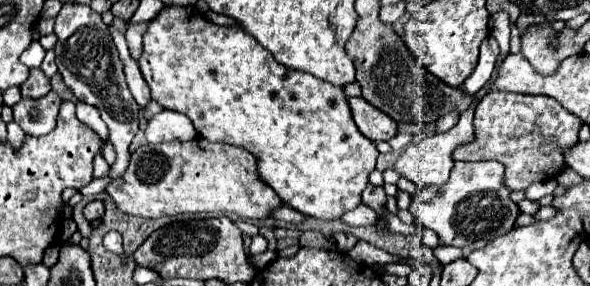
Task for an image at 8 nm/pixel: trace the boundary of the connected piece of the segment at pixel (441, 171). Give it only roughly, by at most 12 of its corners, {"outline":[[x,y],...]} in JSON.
{"outline":[[487,93],[451,130],[409,144],[395,162],[419,188],[443,184],[455,148],[473,142],[473,118]]}

